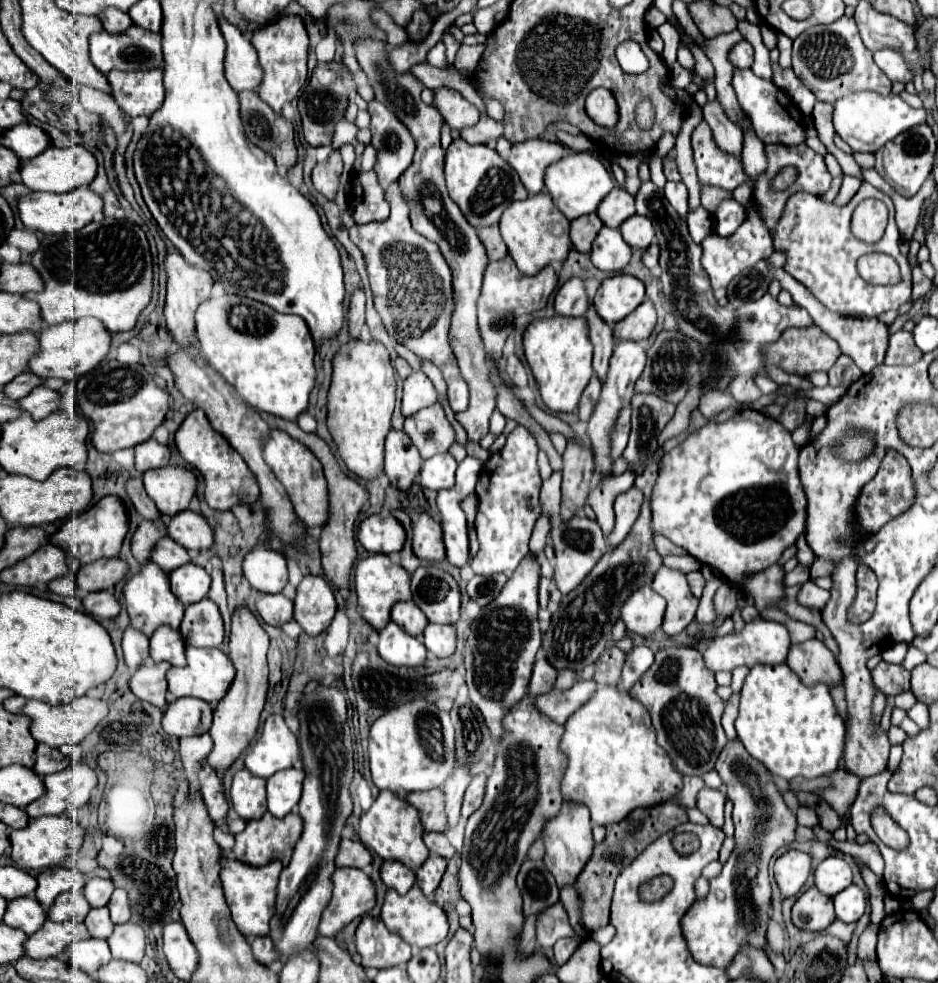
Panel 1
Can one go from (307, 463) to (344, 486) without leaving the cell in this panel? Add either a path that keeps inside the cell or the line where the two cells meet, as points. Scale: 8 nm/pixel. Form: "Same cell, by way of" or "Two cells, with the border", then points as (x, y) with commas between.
Two cells, with the border (271, 428), (285, 431), (296, 441), (303, 443), (322, 464), (329, 491), (329, 521), (323, 528)

